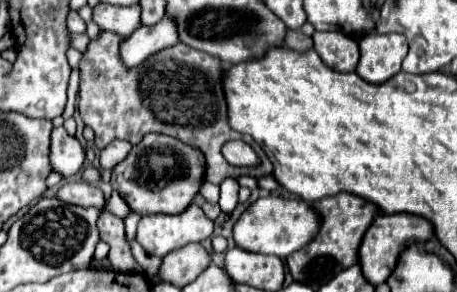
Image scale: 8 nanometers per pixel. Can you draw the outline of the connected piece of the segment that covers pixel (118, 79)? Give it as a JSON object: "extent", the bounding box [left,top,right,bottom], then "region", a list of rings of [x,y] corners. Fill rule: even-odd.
{"extent":[79,31,271,183],"region":[[[101,31],[97,39],[89,41],[87,51],[83,53],[81,61],[79,61],[79,69],[81,69],[81,87],[79,87],[79,113],[85,125],[89,125],[95,131],[95,145],[99,149],[103,149],[107,143],[111,143],[111,139],[127,139],[129,143],[139,143],[139,139],[145,133],[163,133],[163,135],[171,135],[177,137],[185,143],[191,143],[193,147],[199,147],[207,159],[207,173],[205,179],[211,183],[221,183],[227,177],[237,179],[239,175],[251,175],[251,177],[261,177],[261,175],[269,175],[271,173],[271,161],[267,159],[267,155],[261,151],[261,147],[249,139],[243,137],[241,133],[233,131],[227,123],[227,103],[223,99],[223,89],[221,89],[221,61],[203,53],[203,51],[195,51],[193,47],[187,47],[183,43],[177,43],[169,49],[159,51],[159,55],[153,55],[151,59],[147,59],[147,63],[143,63],[143,67],[135,67],[133,71],[127,71],[119,59],[119,41],[121,37],[115,35],[113,31]],[[231,139],[243,139],[245,143],[249,143],[253,147],[253,151],[259,155],[259,165],[255,167],[233,167],[225,161],[221,147],[223,143],[231,141]]]}

